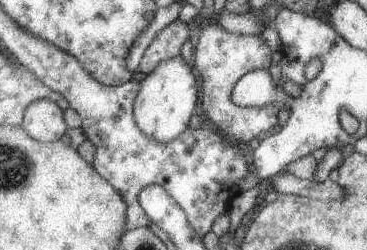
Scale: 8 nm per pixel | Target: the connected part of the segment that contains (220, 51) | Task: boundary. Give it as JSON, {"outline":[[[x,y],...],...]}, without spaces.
{"outline":[[[209,24],[200,31],[191,61],[195,73],[201,77],[201,87],[204,91],[201,97],[203,120],[211,122],[223,135],[230,137],[231,141],[249,144],[261,131],[269,131],[277,125],[278,107],[268,105],[261,108],[244,108],[231,102],[231,91],[235,83],[249,71],[269,69],[271,53],[271,47],[261,36],[230,34],[217,24]]]}

